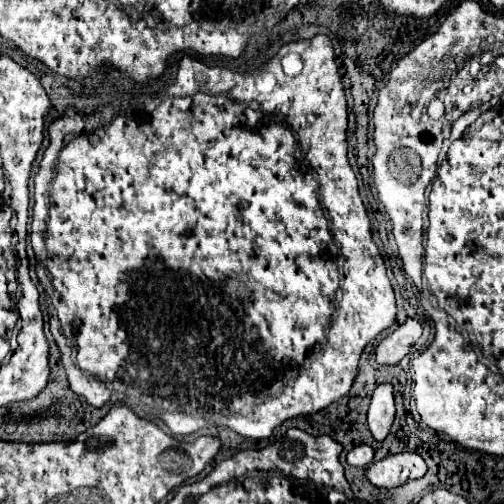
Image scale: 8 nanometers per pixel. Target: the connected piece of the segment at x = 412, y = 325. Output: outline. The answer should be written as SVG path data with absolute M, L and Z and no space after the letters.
M406 319L394 333L384 337L376 347L376 361L380 365L396 365L410 347L420 339L422 325L416 319Z

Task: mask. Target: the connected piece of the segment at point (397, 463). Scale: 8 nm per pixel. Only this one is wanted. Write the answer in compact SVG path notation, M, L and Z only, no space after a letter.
M396 453L366 467L366 479L376 487L398 487L410 479L420 479L426 463L418 453Z

